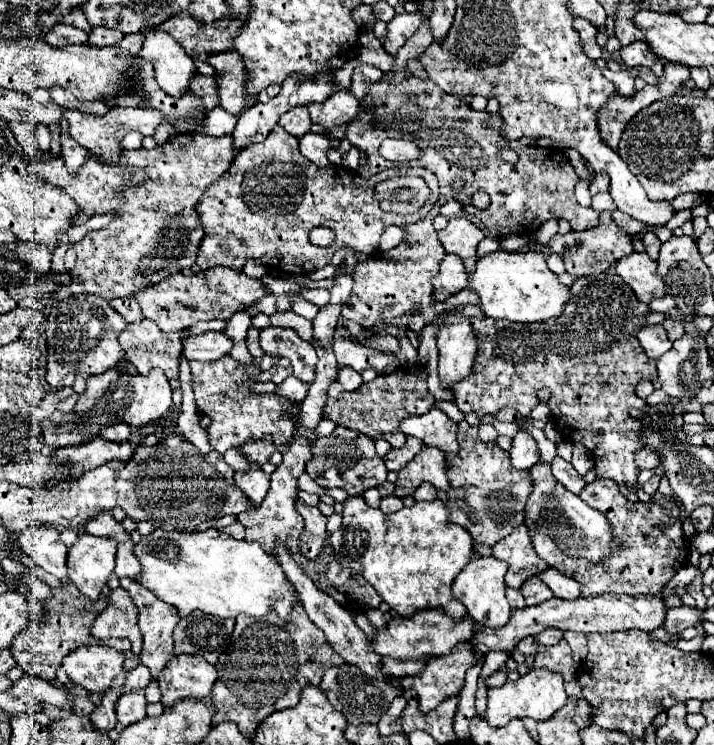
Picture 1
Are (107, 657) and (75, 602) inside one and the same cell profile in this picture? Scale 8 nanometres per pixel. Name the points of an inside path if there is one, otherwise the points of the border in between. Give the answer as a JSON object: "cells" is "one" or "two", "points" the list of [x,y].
{"cells":"two","points":[[62,667],[64,658],[70,652],[75,652],[81,647],[104,645],[124,653]]}

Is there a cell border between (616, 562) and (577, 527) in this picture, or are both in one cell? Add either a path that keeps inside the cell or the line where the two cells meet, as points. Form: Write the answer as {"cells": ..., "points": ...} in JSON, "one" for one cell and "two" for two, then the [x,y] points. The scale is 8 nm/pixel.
{"cells":"two","points":[[558,547],[567,553],[568,556],[582,557],[595,563],[605,560],[614,547],[611,526],[606,516],[583,501]]}

